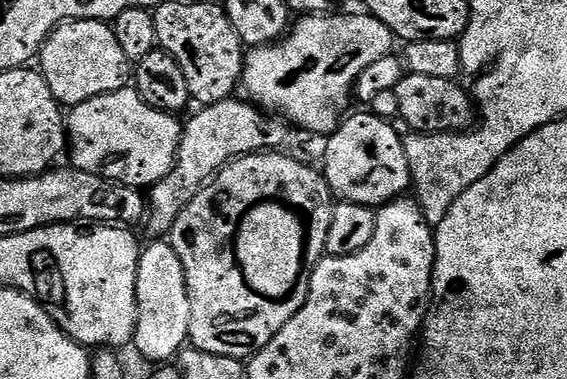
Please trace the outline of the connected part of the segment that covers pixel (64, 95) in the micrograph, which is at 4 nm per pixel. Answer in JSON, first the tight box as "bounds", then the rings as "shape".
{"bounds":[38,20,130,106],"shape":[[[69,20],[67,24],[55,28],[40,49],[38,68],[44,73],[54,98],[62,106],[75,106],[90,98],[116,92],[130,80],[130,62],[126,54],[122,54],[122,46],[118,46],[118,38],[114,34],[112,24],[103,20]]]}

